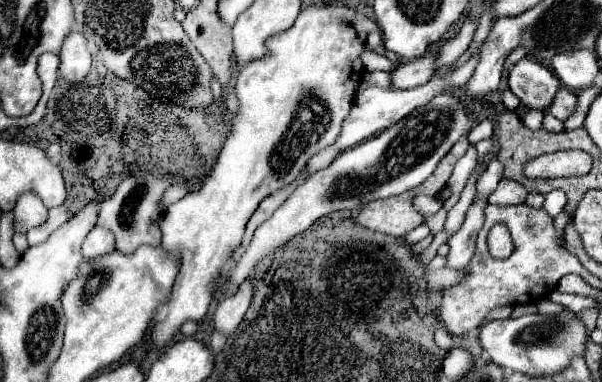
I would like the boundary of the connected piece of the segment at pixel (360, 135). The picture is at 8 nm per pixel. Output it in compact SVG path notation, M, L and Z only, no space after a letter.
M477 51L465 65L453 69L451 73L447 73L447 75L437 75L437 73L435 73L435 75L431 77L431 81L427 81L425 85L419 85L419 87L413 87L413 89L407 89L407 91L381 89L381 87L369 87L369 89L361 91L361 93L355 97L355 105L351 107L347 119L341 123L341 133L339 133L337 141L335 141L333 145L325 147L323 151L319 151L317 155L313 155L313 157L307 161L307 165L305 165L303 171L307 173L307 177L311 177L313 173L317 173L317 171L325 169L327 165L331 165L333 159L335 159L341 151L345 151L345 149L349 149L349 147L353 147L353 145L357 145L357 143L369 139L371 135L375 135L375 133L379 133L379 131L383 131L383 129L395 125L397 121L401 121L403 117L407 117L407 115L413 113L415 109L427 105L427 101L431 101L435 95L445 93L445 91L451 91L451 89L461 89L461 87L465 87L465 85L469 83L469 79L473 77L477 63L479 63L479 51Z

